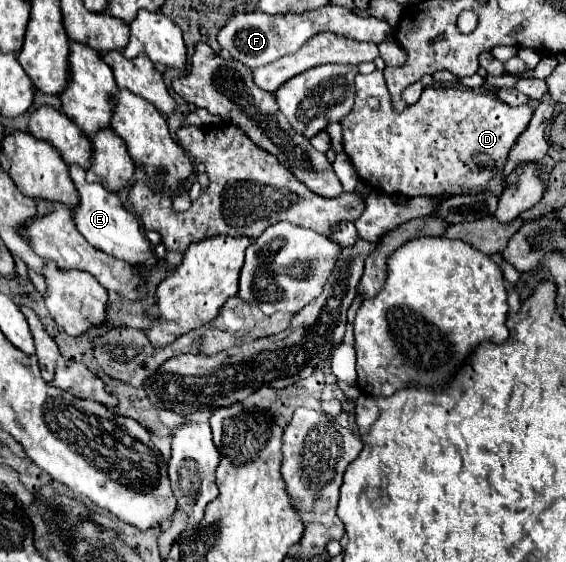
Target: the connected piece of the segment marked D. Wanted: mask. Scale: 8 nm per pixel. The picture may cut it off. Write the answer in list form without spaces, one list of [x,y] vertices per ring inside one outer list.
[[[374,70],[370,74],[358,74],[356,76],[356,104],[352,108],[350,114],[346,114],[340,124],[342,124],[342,146],[344,146],[344,152],[348,154],[348,158],[352,160],[358,176],[374,190],[380,190],[384,194],[400,194],[400,196],[406,196],[406,198],[416,198],[416,196],[458,196],[462,192],[484,192],[488,182],[494,180],[494,178],[500,178],[502,172],[504,172],[504,166],[508,162],[508,154],[512,150],[512,146],[516,144],[518,136],[526,130],[528,122],[532,118],[532,108],[522,104],[522,106],[508,106],[504,104],[502,100],[498,100],[494,94],[490,92],[474,92],[474,90],[462,90],[462,88],[450,88],[450,86],[428,86],[424,88],[420,100],[416,104],[412,104],[406,112],[394,112],[392,106],[390,106],[390,100],[388,100],[388,94],[386,94],[386,82],[384,82],[384,76],[380,70]]]

